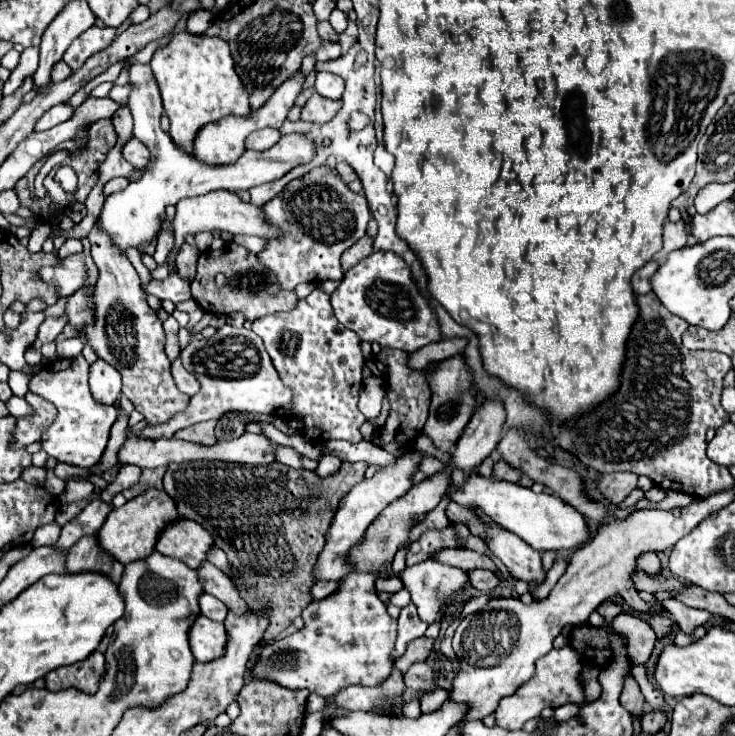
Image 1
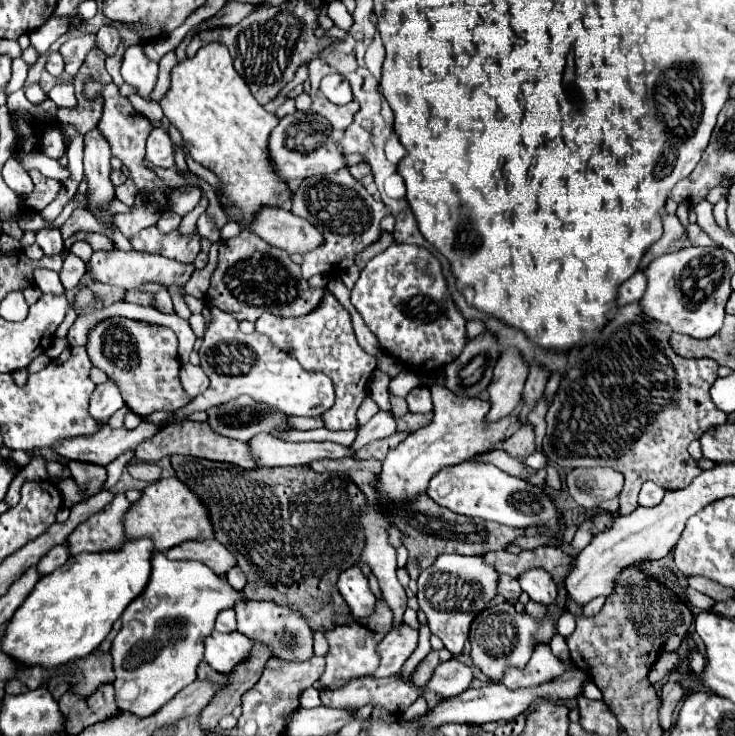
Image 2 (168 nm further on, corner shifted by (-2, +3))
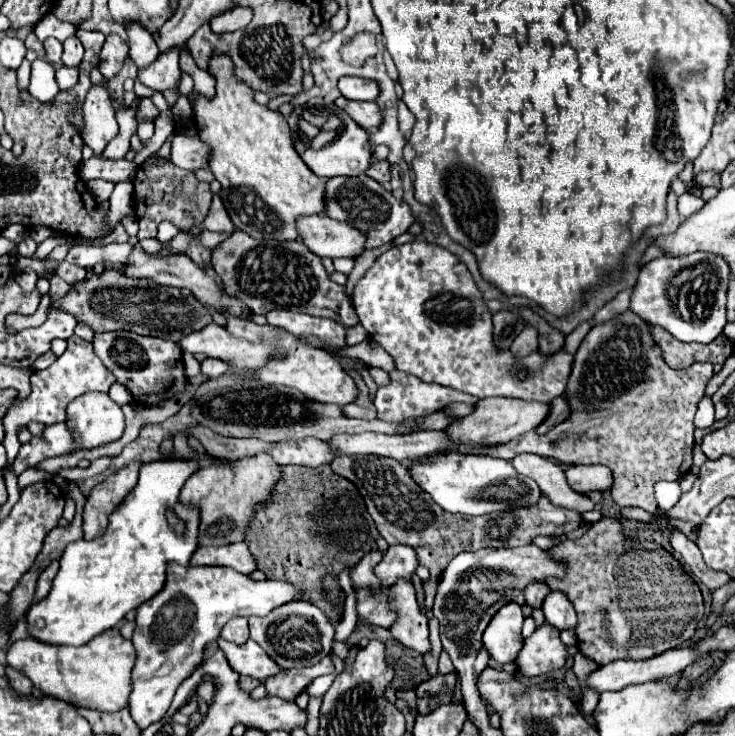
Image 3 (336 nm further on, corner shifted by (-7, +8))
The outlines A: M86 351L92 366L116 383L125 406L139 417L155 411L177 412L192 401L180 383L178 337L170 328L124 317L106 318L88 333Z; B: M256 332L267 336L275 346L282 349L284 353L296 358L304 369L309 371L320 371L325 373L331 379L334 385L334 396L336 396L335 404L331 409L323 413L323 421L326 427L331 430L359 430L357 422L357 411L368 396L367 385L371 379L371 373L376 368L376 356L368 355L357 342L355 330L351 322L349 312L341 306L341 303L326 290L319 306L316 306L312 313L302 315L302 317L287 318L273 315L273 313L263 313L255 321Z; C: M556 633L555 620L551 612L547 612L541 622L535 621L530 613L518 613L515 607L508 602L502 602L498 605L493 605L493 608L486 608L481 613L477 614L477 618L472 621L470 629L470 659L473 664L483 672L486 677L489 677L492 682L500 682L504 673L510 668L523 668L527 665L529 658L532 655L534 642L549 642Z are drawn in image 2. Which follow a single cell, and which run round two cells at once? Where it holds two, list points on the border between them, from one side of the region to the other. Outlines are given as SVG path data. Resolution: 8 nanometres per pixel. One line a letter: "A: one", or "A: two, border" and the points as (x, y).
A: one
B: one
C: one

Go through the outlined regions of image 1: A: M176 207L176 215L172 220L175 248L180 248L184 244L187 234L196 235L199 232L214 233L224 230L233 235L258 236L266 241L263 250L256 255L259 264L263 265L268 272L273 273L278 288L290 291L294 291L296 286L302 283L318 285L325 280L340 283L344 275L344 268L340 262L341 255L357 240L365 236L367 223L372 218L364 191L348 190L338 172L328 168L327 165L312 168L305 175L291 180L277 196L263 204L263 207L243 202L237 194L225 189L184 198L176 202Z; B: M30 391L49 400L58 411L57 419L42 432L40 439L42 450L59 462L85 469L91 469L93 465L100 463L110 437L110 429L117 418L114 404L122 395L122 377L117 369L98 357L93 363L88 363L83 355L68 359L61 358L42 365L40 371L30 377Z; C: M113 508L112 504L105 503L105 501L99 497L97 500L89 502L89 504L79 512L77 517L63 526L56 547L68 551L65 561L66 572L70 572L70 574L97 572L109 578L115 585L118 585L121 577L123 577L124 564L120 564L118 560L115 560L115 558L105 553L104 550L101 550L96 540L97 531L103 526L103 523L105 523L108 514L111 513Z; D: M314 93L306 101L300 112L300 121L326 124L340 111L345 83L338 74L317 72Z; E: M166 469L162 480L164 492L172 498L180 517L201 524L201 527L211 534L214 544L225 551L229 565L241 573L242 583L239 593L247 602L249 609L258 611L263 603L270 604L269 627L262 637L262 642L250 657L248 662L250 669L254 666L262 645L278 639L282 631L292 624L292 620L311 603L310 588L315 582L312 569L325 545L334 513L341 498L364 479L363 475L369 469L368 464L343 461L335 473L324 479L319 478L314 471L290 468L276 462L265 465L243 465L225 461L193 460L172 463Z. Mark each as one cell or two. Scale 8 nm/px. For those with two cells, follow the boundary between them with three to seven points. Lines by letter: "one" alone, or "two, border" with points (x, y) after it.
A: two, border (262, 207), (263, 217), (279, 231), (279, 234), (275, 237), (265, 240)
B: two, border (90, 363), (88, 386), (92, 396), (99, 402), (113, 405)
C: two, border (95, 535), (84, 535), (67, 550)
D: two, border (314, 93), (316, 92), (331, 99), (339, 99)
E: one

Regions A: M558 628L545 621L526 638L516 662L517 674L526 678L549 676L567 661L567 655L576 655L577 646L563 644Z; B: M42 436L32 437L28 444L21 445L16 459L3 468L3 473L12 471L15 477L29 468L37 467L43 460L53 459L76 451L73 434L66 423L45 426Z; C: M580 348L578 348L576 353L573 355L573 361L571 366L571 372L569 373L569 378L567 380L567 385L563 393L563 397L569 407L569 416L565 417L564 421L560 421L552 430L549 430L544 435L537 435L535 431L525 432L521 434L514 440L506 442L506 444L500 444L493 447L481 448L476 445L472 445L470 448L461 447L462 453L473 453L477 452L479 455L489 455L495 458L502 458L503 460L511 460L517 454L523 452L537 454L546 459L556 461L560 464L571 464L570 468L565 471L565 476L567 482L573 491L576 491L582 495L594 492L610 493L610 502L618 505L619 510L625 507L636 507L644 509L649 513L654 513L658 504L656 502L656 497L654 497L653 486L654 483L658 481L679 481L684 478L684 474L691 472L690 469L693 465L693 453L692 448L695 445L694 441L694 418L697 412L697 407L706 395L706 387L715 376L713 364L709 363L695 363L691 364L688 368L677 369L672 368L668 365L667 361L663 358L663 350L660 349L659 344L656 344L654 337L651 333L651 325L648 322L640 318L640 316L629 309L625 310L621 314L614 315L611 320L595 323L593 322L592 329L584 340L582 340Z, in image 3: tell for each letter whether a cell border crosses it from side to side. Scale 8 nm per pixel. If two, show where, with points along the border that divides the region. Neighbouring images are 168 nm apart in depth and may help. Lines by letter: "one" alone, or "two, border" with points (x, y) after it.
A: one
B: one
C: two, border (571, 465), (588, 463), (602, 463), (606, 465), (614, 477), (610, 492)

